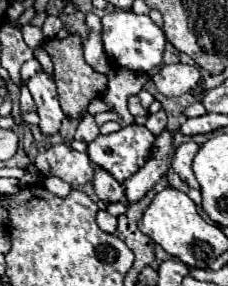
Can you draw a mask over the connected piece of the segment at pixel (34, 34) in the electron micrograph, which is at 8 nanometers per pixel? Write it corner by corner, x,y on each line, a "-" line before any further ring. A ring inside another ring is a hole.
30,24
22,26
22,34
28,38
28,46
30,46
30,48
36,48
36,46
40,46
40,44
44,42
44,34
42,34
42,30
36,28
36,26
30,26

